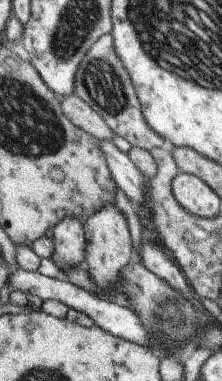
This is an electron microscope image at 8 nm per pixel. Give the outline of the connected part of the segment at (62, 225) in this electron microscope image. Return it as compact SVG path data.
M64 217L52 228L52 255L50 260L60 274L76 265L84 264L85 236L78 217Z

